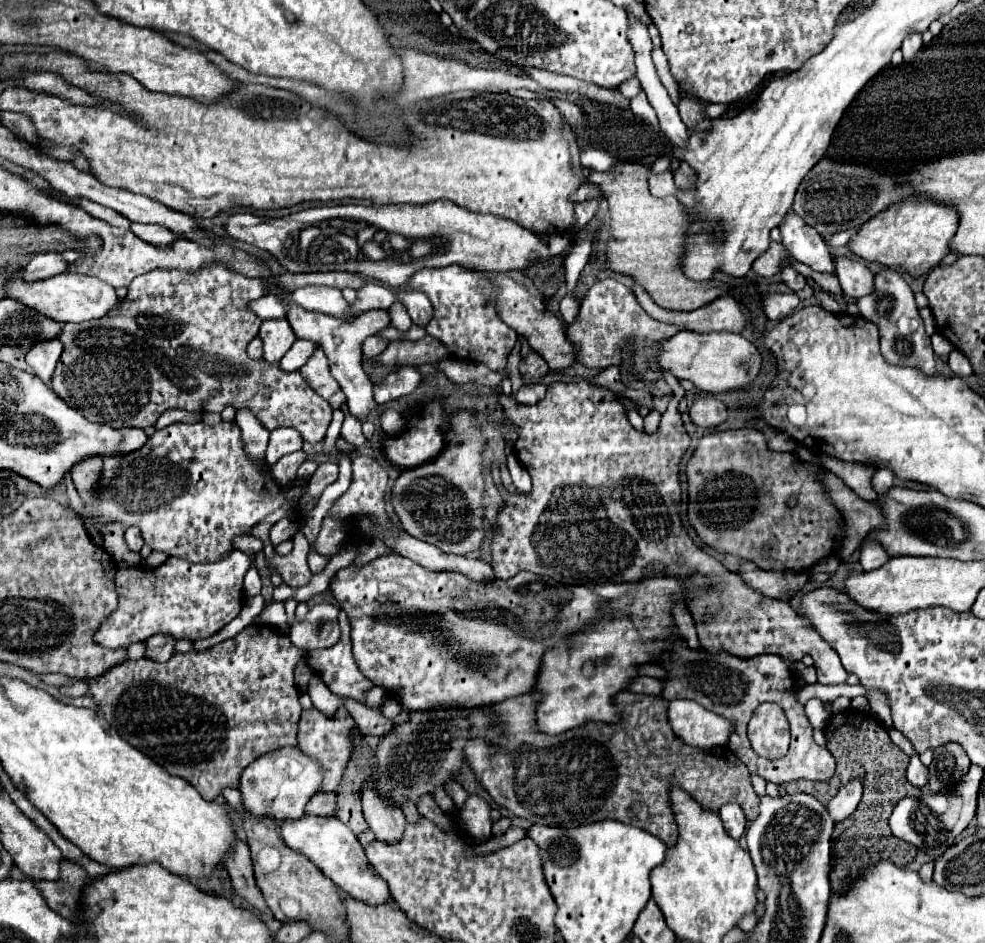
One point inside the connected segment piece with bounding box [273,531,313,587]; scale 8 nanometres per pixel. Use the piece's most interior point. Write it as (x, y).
(293, 568)

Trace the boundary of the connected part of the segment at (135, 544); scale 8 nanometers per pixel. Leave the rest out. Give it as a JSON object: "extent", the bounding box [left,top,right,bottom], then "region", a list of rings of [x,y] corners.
{"extent":[125,527,143,553],"region":[[[127,527],[127,531],[125,531],[125,543],[127,543],[127,547],[129,547],[133,553],[139,553],[139,551],[141,551],[141,547],[143,547],[143,537],[141,537],[139,527]]]}

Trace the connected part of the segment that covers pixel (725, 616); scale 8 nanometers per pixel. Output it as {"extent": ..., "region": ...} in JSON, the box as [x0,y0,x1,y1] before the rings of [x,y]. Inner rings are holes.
{"extent":[493,381,847,685],"region":[[[577,381],[577,383],[551,383],[547,387],[547,395],[545,399],[541,399],[539,403],[535,405],[521,405],[521,403],[515,403],[511,399],[505,399],[501,401],[503,409],[505,409],[505,415],[509,421],[513,421],[515,425],[519,425],[519,437],[515,441],[515,453],[517,453],[517,459],[525,465],[525,469],[531,473],[531,479],[533,479],[533,491],[531,495],[511,495],[505,503],[503,503],[503,511],[499,513],[499,527],[495,531],[495,537],[493,537],[493,569],[495,569],[495,575],[497,579],[509,579],[521,571],[531,571],[531,573],[537,573],[537,575],[547,575],[547,577],[553,577],[555,581],[559,583],[567,583],[567,585],[583,585],[583,587],[599,587],[599,585],[607,585],[607,583],[623,583],[623,581],[639,581],[643,579],[649,569],[655,565],[655,563],[663,563],[665,567],[665,575],[677,579],[679,583],[683,583],[685,587],[685,597],[687,597],[687,607],[695,619],[695,625],[697,625],[697,635],[699,635],[699,641],[701,641],[701,647],[711,653],[717,653],[717,651],[727,651],[731,655],[737,655],[737,657],[753,657],[753,655],[761,655],[761,653],[777,653],[781,655],[785,661],[789,659],[801,659],[803,655],[811,655],[813,661],[815,661],[815,669],[817,669],[817,677],[819,677],[819,683],[823,685],[837,685],[837,683],[847,683],[847,671],[843,669],[841,661],[839,661],[839,655],[833,647],[829,647],[827,641],[823,641],[819,635],[815,635],[815,629],[805,621],[805,619],[799,619],[799,615],[791,609],[789,603],[785,601],[779,601],[779,599],[771,599],[771,597],[765,597],[753,589],[749,589],[741,577],[729,569],[725,569],[715,557],[711,557],[709,553],[701,551],[695,547],[695,543],[691,541],[691,537],[687,535],[687,531],[683,529],[681,525],[681,519],[679,519],[679,501],[681,501],[681,485],[679,485],[679,461],[685,453],[685,449],[689,447],[689,435],[683,427],[683,421],[681,421],[681,415],[677,413],[677,403],[679,399],[673,399],[667,407],[667,411],[663,413],[663,419],[661,419],[661,425],[657,429],[657,433],[653,435],[647,435],[647,433],[639,433],[633,429],[633,425],[629,423],[629,417],[627,417],[627,411],[623,407],[623,403],[607,389],[599,389],[595,385],[589,385],[587,381]],[[695,573],[701,575],[705,579],[705,587],[699,587],[695,583]]]}

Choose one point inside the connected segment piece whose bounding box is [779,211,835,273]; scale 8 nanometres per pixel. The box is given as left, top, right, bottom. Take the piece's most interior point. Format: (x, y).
(802, 242)

